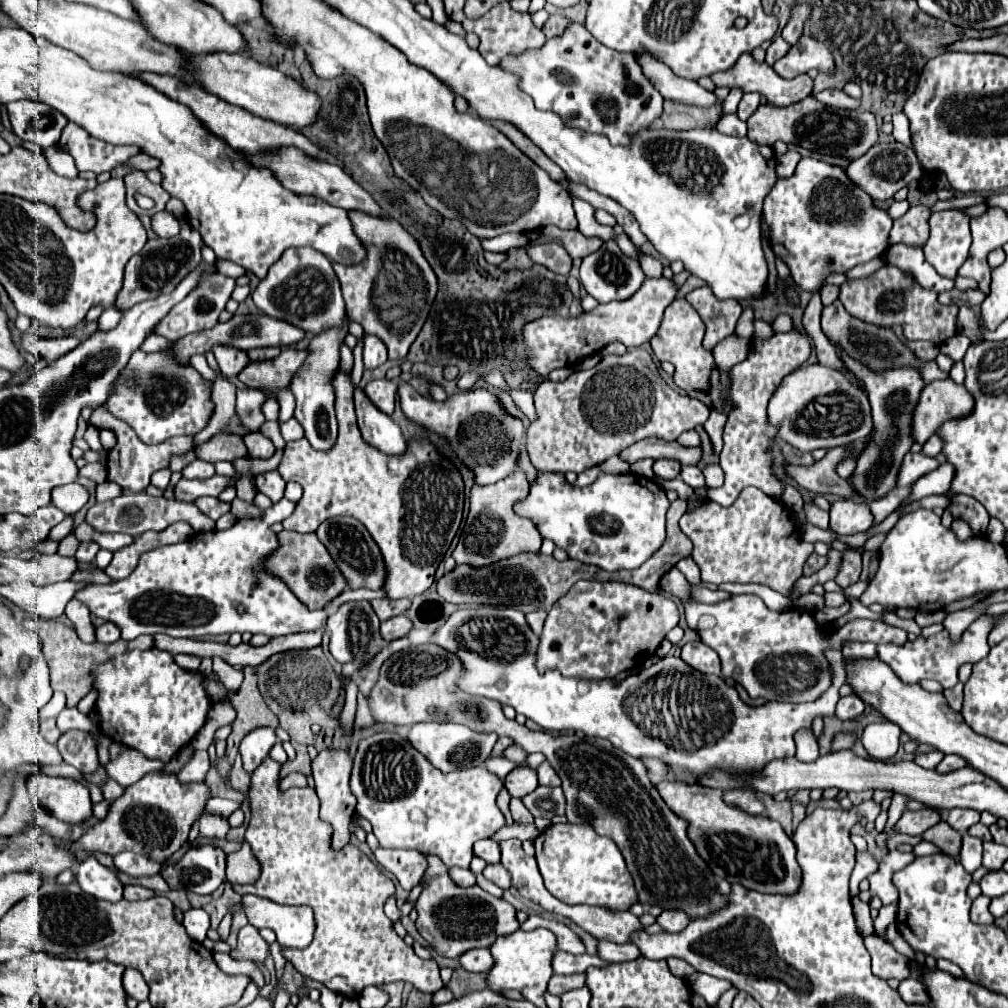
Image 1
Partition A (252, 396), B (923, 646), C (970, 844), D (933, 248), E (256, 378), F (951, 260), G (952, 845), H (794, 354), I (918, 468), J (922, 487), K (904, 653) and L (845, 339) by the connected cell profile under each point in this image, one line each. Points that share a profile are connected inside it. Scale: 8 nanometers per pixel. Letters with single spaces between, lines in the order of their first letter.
A
B K
C
D F
E
G
H
I
J
L

